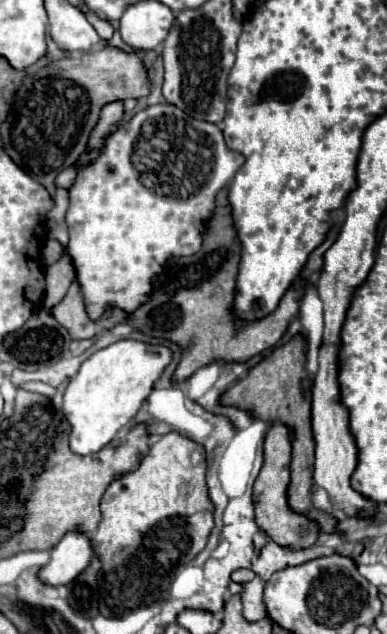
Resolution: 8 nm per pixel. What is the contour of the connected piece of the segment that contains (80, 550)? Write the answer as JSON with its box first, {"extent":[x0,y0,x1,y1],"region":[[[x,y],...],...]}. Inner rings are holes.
{"extent":[38,534,92,586],"region":[[[66,534],[52,550],[50,560],[38,570],[38,580],[48,586],[62,586],[72,582],[92,558],[92,544],[88,534]]]}

